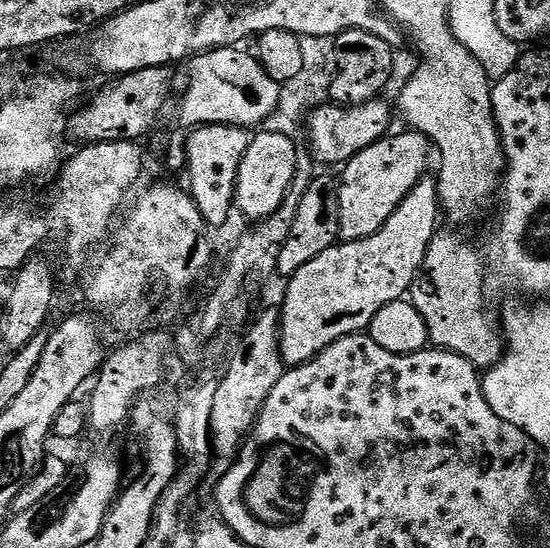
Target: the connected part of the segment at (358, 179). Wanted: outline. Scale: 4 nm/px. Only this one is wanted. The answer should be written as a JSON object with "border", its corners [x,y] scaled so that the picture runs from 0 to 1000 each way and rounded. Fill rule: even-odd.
{"border":[[[735,237],[720,248],[709,245],[689,259],[667,266],[618,308],[613,359],[620,378],[616,398],[618,436],[658,438],[682,427],[718,391],[718,383],[755,347],[764,328],[775,327],[784,265],[767,241]]]}

